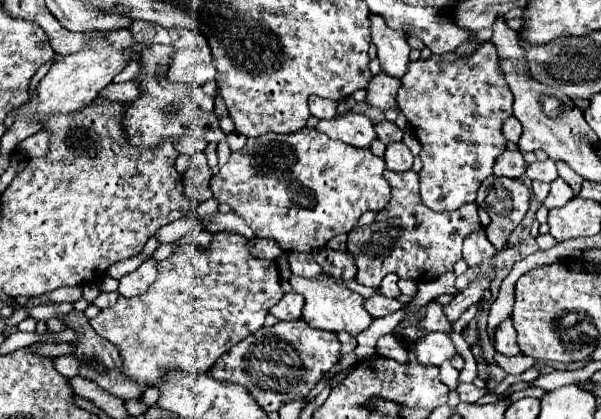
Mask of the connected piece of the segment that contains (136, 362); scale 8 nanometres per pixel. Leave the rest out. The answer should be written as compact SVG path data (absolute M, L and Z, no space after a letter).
M233 231L215 233L213 239L211 239L211 243L205 245L205 247L197 247L197 245L181 245L181 247L175 247L175 253L173 253L171 257L163 259L163 261L157 265L157 271L159 271L159 273L157 273L157 281L155 281L153 287L149 287L147 293L143 293L141 297L131 297L131 299L119 297L115 305L111 305L111 307L99 311L99 315L89 321L91 327L93 327L103 339L107 339L107 341L111 341L113 345L119 347L119 353L121 353L121 357L123 357L123 367L121 367L123 373L125 373L127 377L135 379L135 381L141 381L141 383L149 385L149 387L157 385L157 383L161 381L161 375L163 375L165 371L169 371L169 369L183 369L183 371L191 371L191 373L199 373L199 371L201 371L201 373L207 373L207 371L213 367L213 363L215 363L223 353L227 353L233 345L237 345L237 343L243 341L247 335L251 335L251 333L255 333L259 327L263 327L263 321L265 321L269 309L285 295L283 289L281 289L281 285L279 285L279 269L277 269L277 263L275 263L275 261L267 261L267 259L257 259L257 257L253 257L253 255L249 253L249 249L247 249L247 239L245 239L243 235L239 235L239 233L233 233Z

